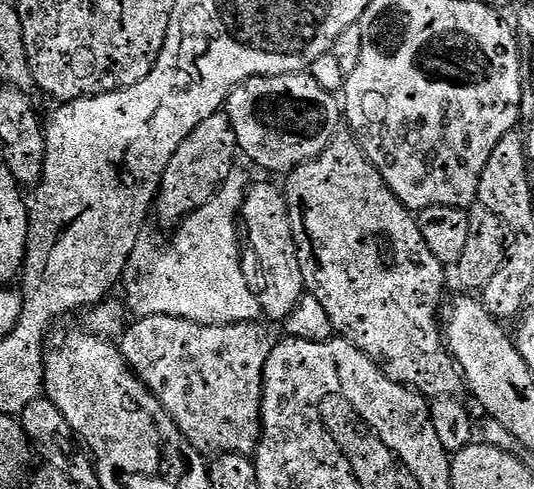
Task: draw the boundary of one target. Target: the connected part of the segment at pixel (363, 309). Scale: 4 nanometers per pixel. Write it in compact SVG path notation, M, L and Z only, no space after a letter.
M350 134L335 136L332 143L315 160L300 165L299 168L289 173L285 180L284 191L288 202L288 214L292 222L294 241L298 247L298 261L300 262L300 270L304 274L306 292L314 296L316 302L320 302L320 306L324 306L328 318L332 318L335 333L374 361L388 379L406 385L407 388L421 393L426 398L457 397L459 395L458 391L463 391L464 381L462 373L459 372L458 366L454 362L454 357L450 355L444 343L444 332L440 327L440 316L438 320L438 307L442 304L442 291L446 288L447 269L425 244L425 240L418 229L417 219L412 215L409 208L403 206L394 197L392 190L384 182L384 178L372 166L370 159L362 153L362 147L358 145L358 141Z

